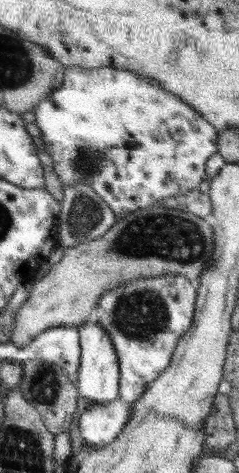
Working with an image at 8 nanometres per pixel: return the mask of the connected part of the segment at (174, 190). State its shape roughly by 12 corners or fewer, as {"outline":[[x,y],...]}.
{"outline":[[64,68],[29,118],[119,220],[198,189],[218,131],[155,79]]}

